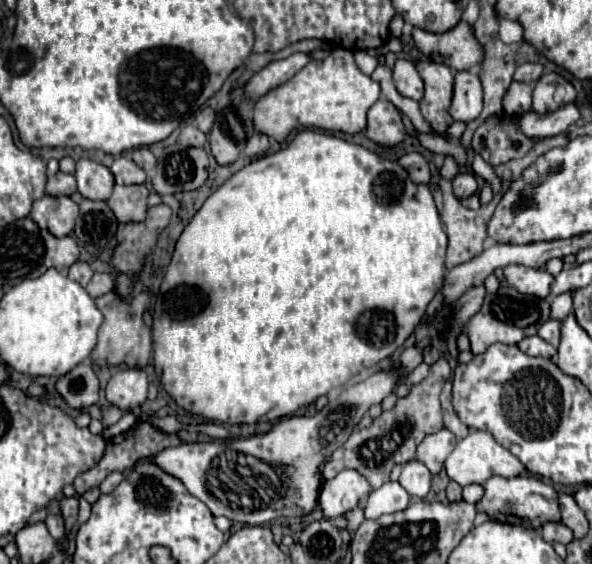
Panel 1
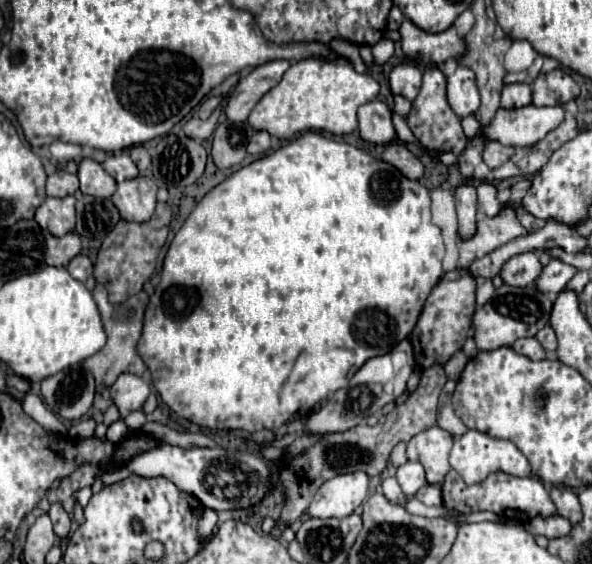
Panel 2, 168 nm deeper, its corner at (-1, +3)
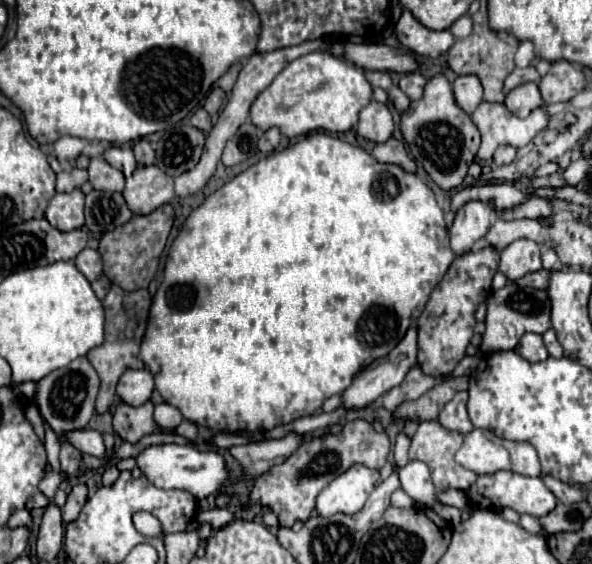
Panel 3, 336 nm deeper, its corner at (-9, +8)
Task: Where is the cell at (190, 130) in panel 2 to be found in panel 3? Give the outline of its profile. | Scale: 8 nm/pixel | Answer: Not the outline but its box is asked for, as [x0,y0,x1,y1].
[191,108,213,132]

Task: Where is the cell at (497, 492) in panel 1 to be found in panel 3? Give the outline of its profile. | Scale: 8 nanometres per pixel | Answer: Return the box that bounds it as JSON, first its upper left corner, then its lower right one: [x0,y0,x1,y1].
[467,472,557,516]

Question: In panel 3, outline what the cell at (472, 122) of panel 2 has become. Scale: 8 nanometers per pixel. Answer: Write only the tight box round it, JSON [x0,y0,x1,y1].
[471,102,549,160]

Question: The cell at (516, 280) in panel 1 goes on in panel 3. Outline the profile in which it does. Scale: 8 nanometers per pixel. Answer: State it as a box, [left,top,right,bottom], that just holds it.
[499,240,541,280]

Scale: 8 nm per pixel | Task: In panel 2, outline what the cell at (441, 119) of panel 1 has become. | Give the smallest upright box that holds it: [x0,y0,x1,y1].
[407,67,467,155]

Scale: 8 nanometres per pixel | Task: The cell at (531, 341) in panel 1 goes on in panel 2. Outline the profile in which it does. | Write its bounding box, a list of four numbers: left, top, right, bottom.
[513,337,545,361]

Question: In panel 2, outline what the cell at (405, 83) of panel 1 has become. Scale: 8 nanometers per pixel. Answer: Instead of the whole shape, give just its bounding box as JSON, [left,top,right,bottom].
[389,63,421,101]

